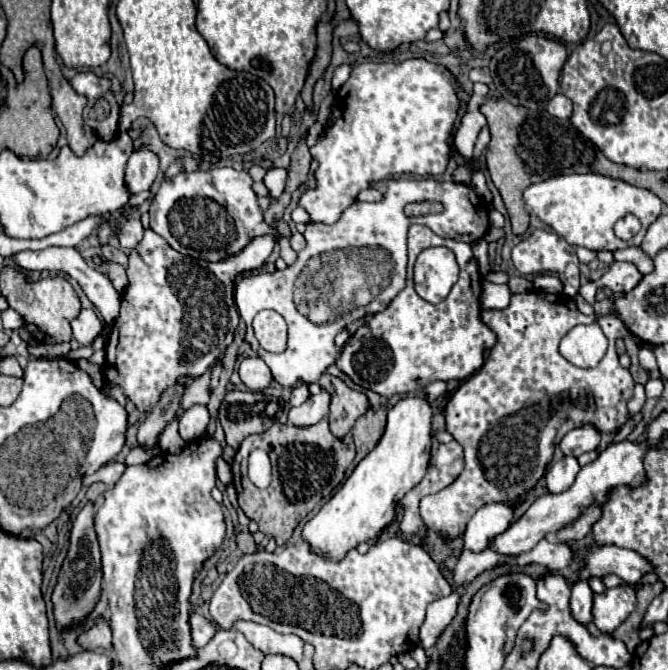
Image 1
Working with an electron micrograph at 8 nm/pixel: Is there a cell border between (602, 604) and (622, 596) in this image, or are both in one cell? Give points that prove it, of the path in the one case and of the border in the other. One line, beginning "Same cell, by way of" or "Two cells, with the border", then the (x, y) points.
Same cell, by way of (603, 605), (617, 590)

